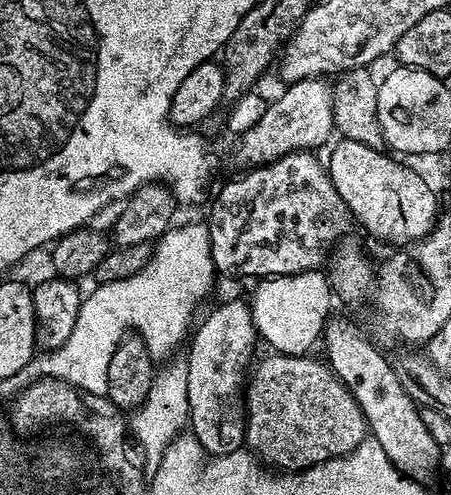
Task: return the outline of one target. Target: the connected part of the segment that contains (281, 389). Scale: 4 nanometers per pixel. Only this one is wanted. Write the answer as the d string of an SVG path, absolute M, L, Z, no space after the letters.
M307 355L267 356L249 371L245 383L245 443L268 468L283 473L304 471L317 463L330 459L342 459L363 439L368 438L367 422L349 389L339 380L326 362L311 359Z

